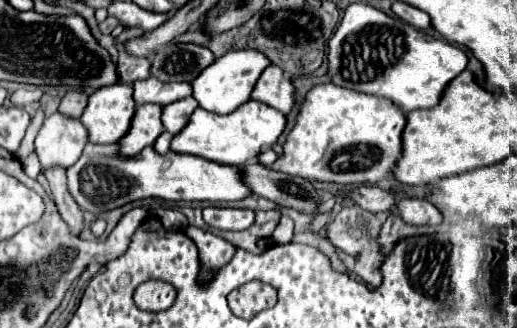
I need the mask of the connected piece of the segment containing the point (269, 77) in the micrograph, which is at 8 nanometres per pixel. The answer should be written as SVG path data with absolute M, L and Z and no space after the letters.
M268 66L260 76L252 98L288 114L294 106L294 84L284 76L282 68Z

